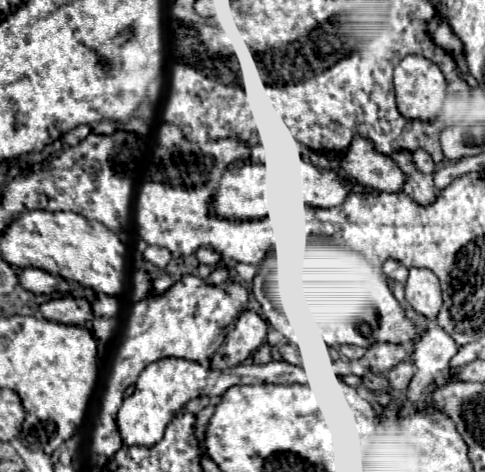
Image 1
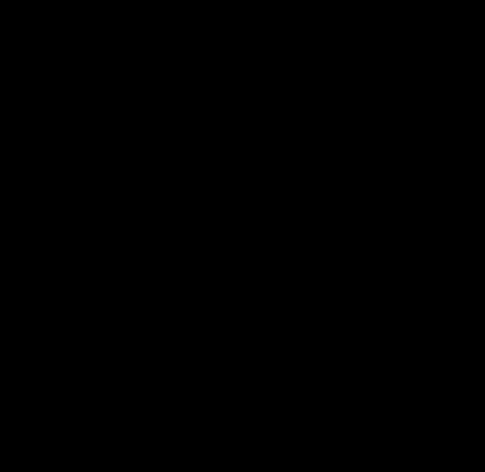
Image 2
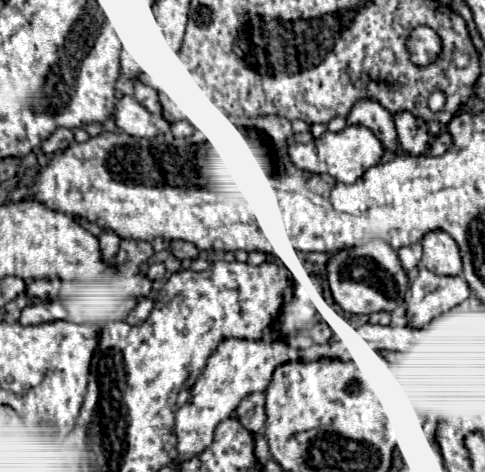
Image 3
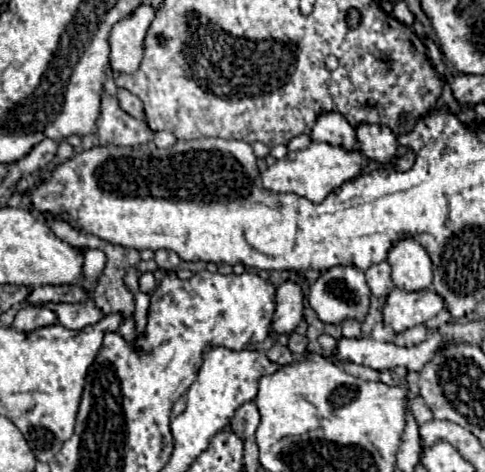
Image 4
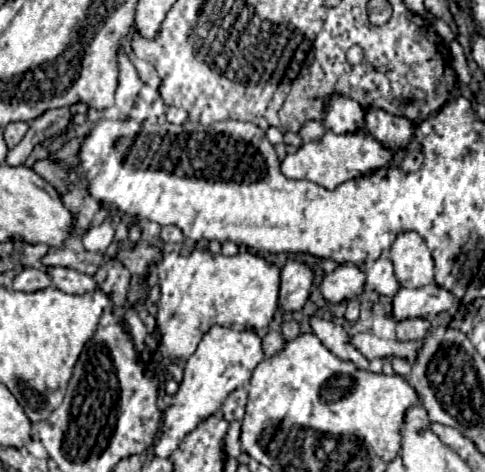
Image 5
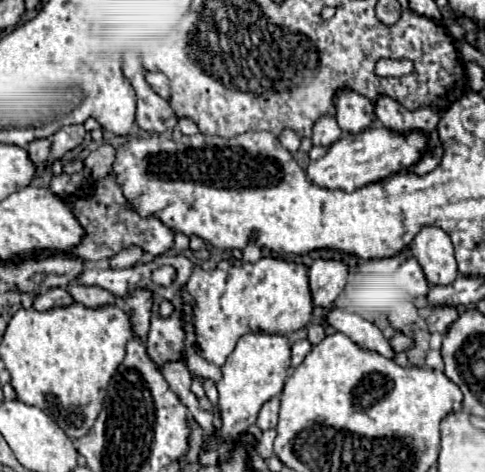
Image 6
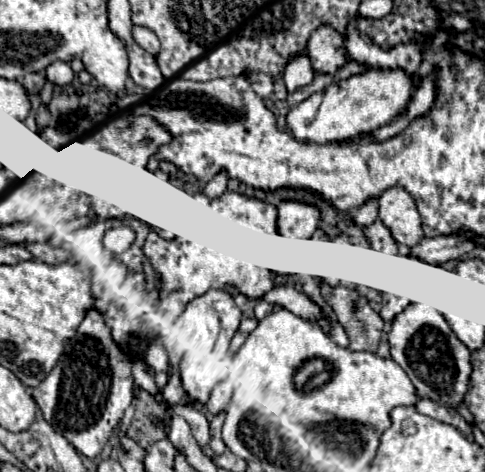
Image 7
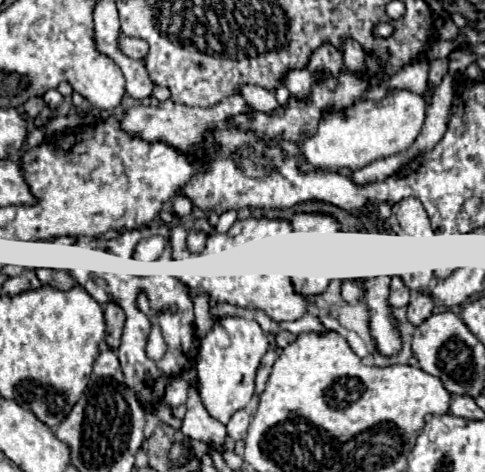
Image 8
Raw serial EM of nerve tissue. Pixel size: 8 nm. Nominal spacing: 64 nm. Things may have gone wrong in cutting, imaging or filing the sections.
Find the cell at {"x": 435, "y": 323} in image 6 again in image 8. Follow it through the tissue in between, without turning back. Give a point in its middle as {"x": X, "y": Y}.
{"x": 420, "y": 308}

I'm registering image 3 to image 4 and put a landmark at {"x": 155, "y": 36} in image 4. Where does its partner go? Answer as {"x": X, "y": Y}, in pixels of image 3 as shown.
{"x": 194, "y": 11}

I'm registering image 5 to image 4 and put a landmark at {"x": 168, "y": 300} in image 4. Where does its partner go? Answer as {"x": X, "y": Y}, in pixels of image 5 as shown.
{"x": 171, "y": 277}

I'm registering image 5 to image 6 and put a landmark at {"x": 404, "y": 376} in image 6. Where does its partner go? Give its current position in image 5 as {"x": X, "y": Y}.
{"x": 371, "y": 376}

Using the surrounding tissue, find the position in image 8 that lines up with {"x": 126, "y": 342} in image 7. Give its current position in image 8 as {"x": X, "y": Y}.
{"x": 143, "y": 374}

